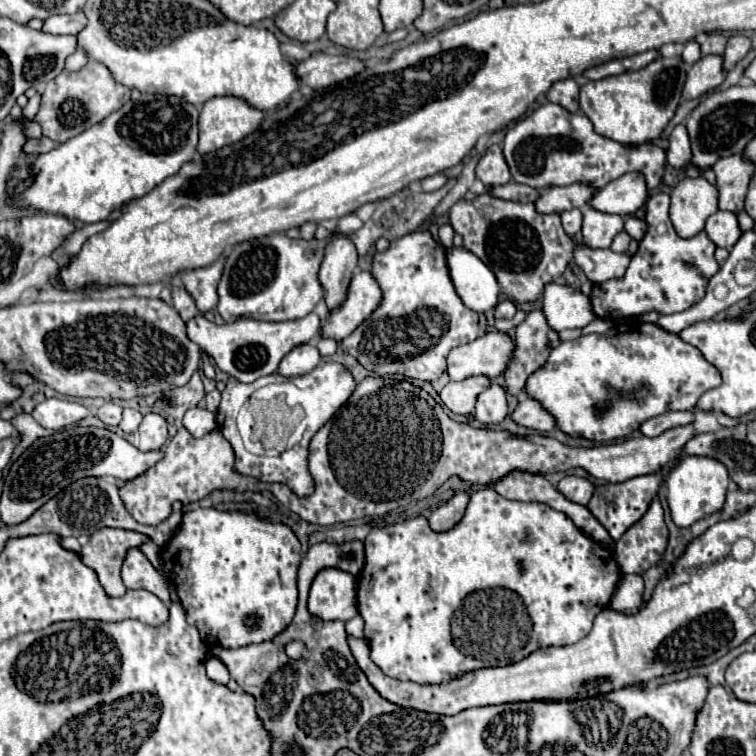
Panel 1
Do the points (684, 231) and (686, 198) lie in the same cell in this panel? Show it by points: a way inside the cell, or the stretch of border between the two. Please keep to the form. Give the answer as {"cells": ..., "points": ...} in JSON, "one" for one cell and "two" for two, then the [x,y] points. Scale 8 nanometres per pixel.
{"cells":"one","points":[[689,214]]}

